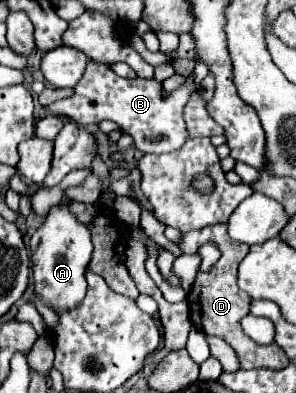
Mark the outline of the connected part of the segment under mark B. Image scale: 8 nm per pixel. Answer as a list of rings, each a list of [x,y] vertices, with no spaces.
[[[87,63],[87,71],[79,81],[75,93],[69,99],[51,103],[47,109],[53,115],[69,117],[79,125],[93,125],[103,119],[115,121],[125,133],[135,139],[135,147],[141,153],[171,153],[183,147],[187,129],[183,121],[183,105],[189,99],[189,93],[199,87],[203,77],[209,73],[209,65],[197,65],[195,73],[169,97],[163,97],[161,83],[155,79],[123,79],[117,77],[111,67],[99,67],[97,63]]]

